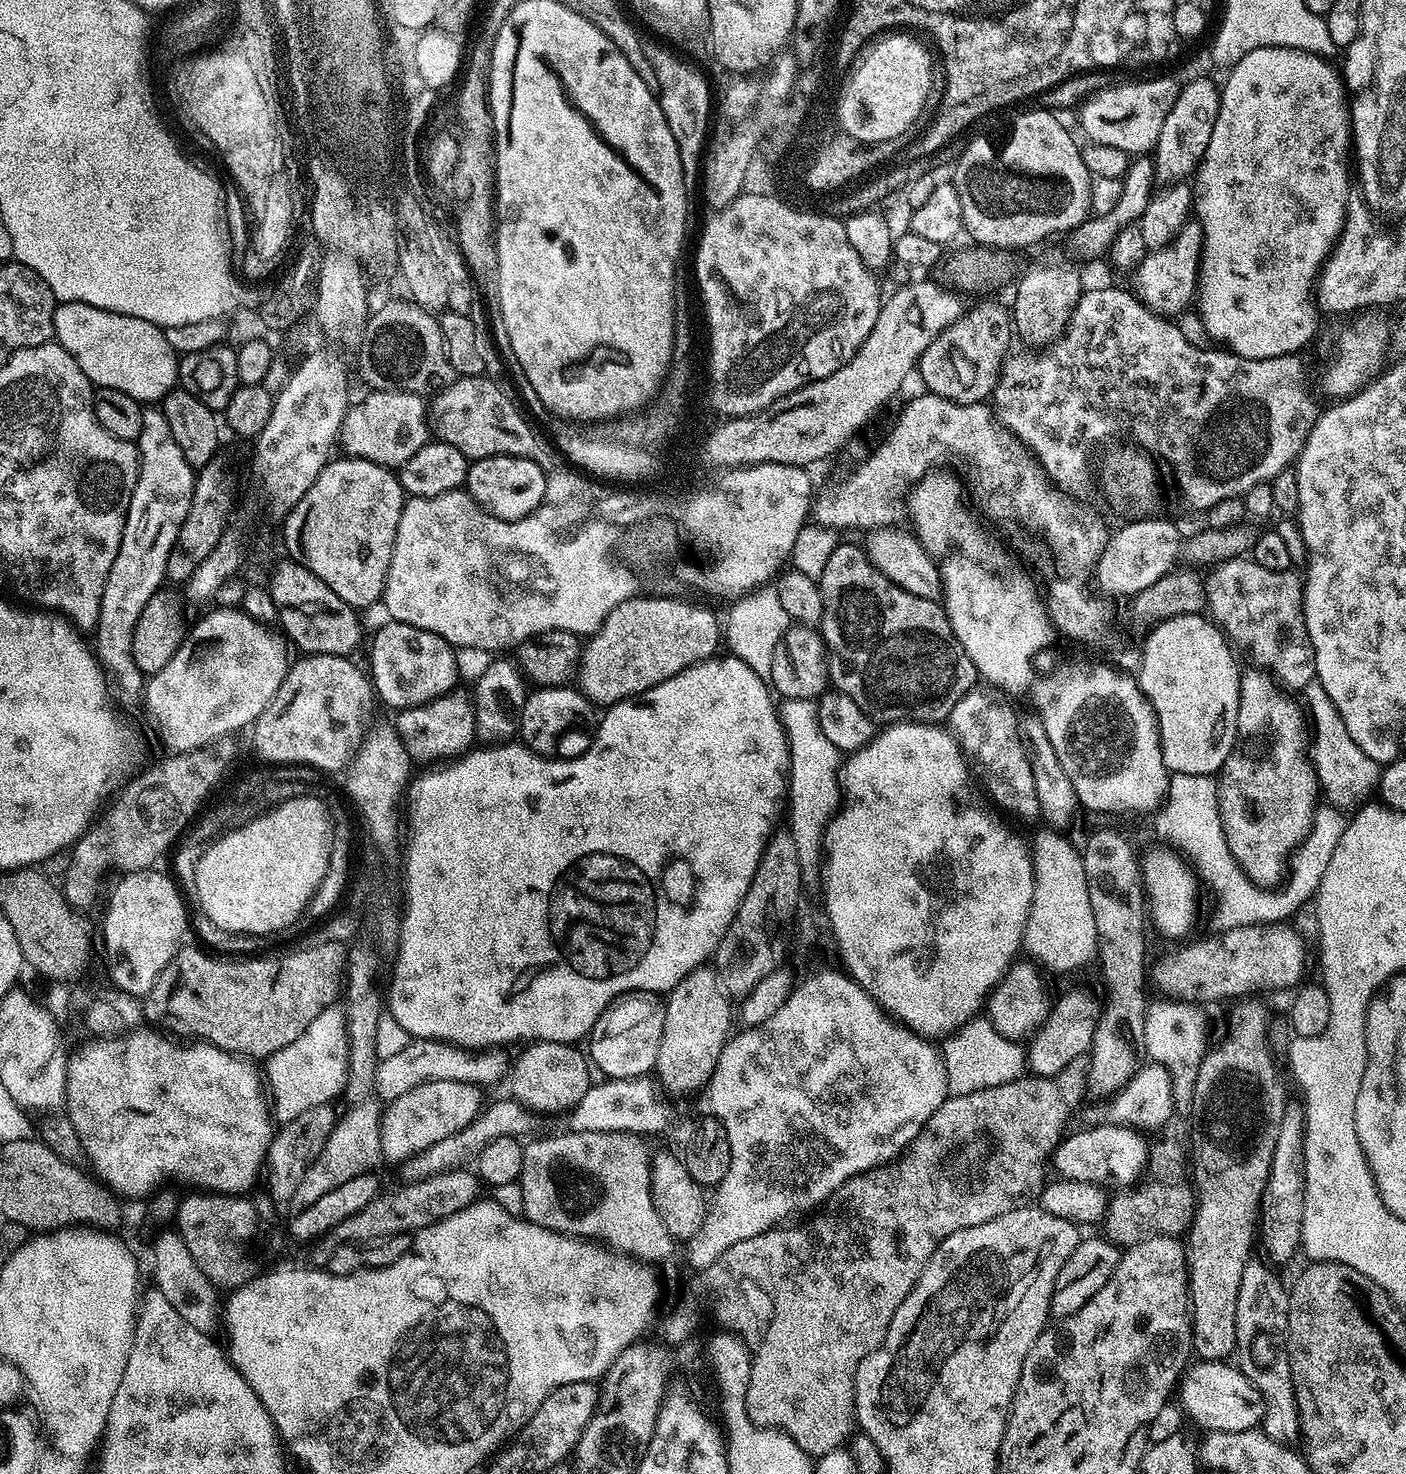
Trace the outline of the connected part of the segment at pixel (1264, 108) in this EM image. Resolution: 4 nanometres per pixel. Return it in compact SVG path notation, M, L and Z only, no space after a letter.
M1293 46L1293 47L1291 47L1291 48L1262 48L1262 49L1256 49L1256 50L1250 50L1250 52L1249 52L1249 53L1246 53L1246 55L1245 55L1245 56L1244 56L1244 57L1243 57L1243 58L1241 58L1241 60L1240 60L1240 61L1238 61L1238 63L1237 63L1237 64L1235 64L1235 65L1233 65L1233 66L1232 66L1232 67L1231 67L1231 68L1230 68L1230 71L1229 71L1229 72L1228 72L1228 73L1227 73L1227 74L1229 74L1229 76L1228 76L1228 81L1226 81L1226 82L1225 82L1225 84L1224 84L1224 82L1223 82L1223 84L1222 84L1222 91L1221 91L1221 94L1220 94L1220 109L1219 109L1219 110L1218 110L1218 116L1217 116L1217 121L1216 121L1216 122L1214 122L1214 128L1213 128L1213 133L1212 133L1212 135L1211 135L1211 136L1210 136L1210 142L1209 142L1209 145L1208 145L1208 146L1206 146L1206 150L1205 150L1205 154L1204 154L1204 157L1203 157L1203 159L1202 159L1202 161L1201 161L1201 162L1200 162L1200 163L1199 163L1199 165L1198 165L1198 171L1197 171L1197 172L1196 172L1196 173L1195 173L1195 176L1194 176L1194 179L1195 179L1195 178L1196 178L1196 184L1195 184L1195 183L1194 183L1194 214L1195 214L1195 217L1196 217L1196 216L1198 216L1198 217L1196 217L1196 218L1197 218L1197 219L1198 219L1198 223L1199 223L1199 226L1200 226L1200 228L1201 228L1201 231L1202 231L1202 232L1203 232L1203 233L1204 233L1204 247L1203 247L1203 249L1202 249L1202 253L1201 253L1201 255L1200 255L1200 275L1199 275L1199 277L1198 277L1198 304L1199 304L1199 300L1200 300L1200 320L1201 320L1201 322L1202 322L1202 323L1204 323L1204 328L1205 328L1205 330L1206 330L1206 331L1208 331L1208 332L1209 332L1209 334L1210 334L1210 335L1212 335L1212 336L1213 336L1213 338L1214 338L1214 339L1216 339L1216 340L1217 340L1217 342L1218 342L1218 343L1220 343L1220 344L1217 344L1217 345L1220 345L1220 346L1223 346L1223 347L1224 347L1224 348L1225 348L1225 349L1227 349L1227 351L1229 351L1229 352L1231 352L1231 353L1232 353L1232 355L1233 355L1233 356L1241 356L1241 357L1242 357L1242 358L1250 358L1250 359L1251 359L1251 360L1265 360L1265 359L1266 359L1266 358L1278 358L1278 357L1279 357L1279 356L1290 356L1290 355L1293 355L1293 354L1296 354L1296 353L1299 353L1299 352L1300 352L1300 351L1301 351L1301 350L1300 350L1300 349L1299 349L1299 348L1304 348L1304 347L1306 347L1306 346L1307 346L1307 344L1308 344L1308 343L1310 343L1310 342L1311 342L1311 340L1312 340L1312 339L1314 339L1314 338L1315 338L1315 336L1316 336L1316 304L1315 304L1315 302L1314 302L1314 301L1312 301L1312 287L1314 287L1314 286L1315 286L1315 284L1316 284L1316 275L1318 275L1318 274L1319 274L1319 272L1322 272L1322 269L1323 269L1323 268L1324 268L1324 267L1325 267L1325 264L1326 264L1326 261L1327 261L1327 260L1328 260L1328 259L1329 259L1329 257L1331 257L1331 254L1332 254L1332 249L1333 249L1333 248L1335 248L1335 246L1336 246L1336 241L1337 241L1337 240L1339 240L1339 239L1340 239L1340 233L1341 233L1341 232L1343 232L1343 230L1344 230L1344 218L1345 218L1345 216L1347 216L1347 214L1348 214L1348 205L1349 205L1349 203L1350 203L1350 195L1349 195L1349 196L1348 196L1348 150L1349 150L1349 154L1350 154L1350 145L1351 145L1351 144L1352 144L1352 143L1353 143L1353 133L1352 133L1352 131L1351 131L1351 121L1350 121L1350 110L1349 110L1349 107L1348 107L1348 106L1347 106L1347 103L1346 103L1346 92L1345 92L1345 89L1344 89L1344 86L1343 86L1343 83L1342 83L1342 80L1341 80L1341 77L1340 77L1340 76L1339 76L1339 73L1338 73L1338 72L1337 72L1337 71L1336 71L1336 73L1335 73L1335 72L1334 72L1334 71L1333 71L1333 70L1332 70L1332 68L1331 68L1331 66L1330 66L1330 65L1328 65L1328 64L1327 64L1327 62L1326 62L1326 61L1324 61L1324 59L1325 59L1325 57L1324 57L1324 56L1323 56L1323 55L1316 55L1316 54L1315 54L1315 53L1313 53L1313 52L1309 52L1309 51L1304 51L1304 50L1301 50L1301 49L1300 49L1300 48L1299 48L1299 47L1296 47L1296 46Z

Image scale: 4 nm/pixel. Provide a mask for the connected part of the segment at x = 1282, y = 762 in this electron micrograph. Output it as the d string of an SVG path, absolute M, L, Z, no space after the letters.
M1244 674L1240 678L1237 742L1218 773L1218 791L1224 833L1236 861L1255 884L1271 888L1281 883L1290 855L1311 832L1312 816L1318 807L1316 795L1320 796L1322 791L1310 755L1310 736L1301 705L1296 705L1291 695L1272 691L1274 684L1267 675L1256 675L1260 676Z

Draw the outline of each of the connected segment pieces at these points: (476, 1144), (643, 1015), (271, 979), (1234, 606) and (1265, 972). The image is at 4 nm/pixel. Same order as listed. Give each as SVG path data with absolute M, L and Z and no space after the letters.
M515 1098L507 1099L496 1100L493 1104L491 1101L480 1115L474 1118L474 1122L470 1122L470 1126L458 1130L458 1134L450 1134L450 1138L442 1138L442 1142L434 1142L434 1146L422 1150L418 1154L409 1156L399 1165L401 1181L426 1180L431 1176L437 1176L443 1172L453 1172L456 1168L471 1165L480 1157L482 1150L486 1150L486 1146L490 1146L490 1142L494 1142L496 1138L531 1137L535 1133L532 1131L536 1128L537 1113L524 1104L518 1103Z
M627 992L620 996L594 1022L590 1035L587 1037L587 1055L597 1069L601 1068L605 1077L613 1080L634 1080L637 1076L648 1076L655 1069L658 1058L658 1048L662 1042L666 1014L664 1013L665 1001L655 992Z
M329 942L313 949L294 950L289 956L276 956L273 960L254 960L258 958L224 959L228 960L215 960L214 957L207 956L200 948L188 948L188 946L179 948L174 954L174 958L164 967L162 974L156 979L156 985L150 989L147 996L143 997L144 1016L152 1023L149 1025L155 1026L176 1038L193 1036L191 1038L193 1041L213 1044L216 1048L220 1048L224 1052L231 1052L241 1058L256 1058L252 1056L267 1058L278 1050L290 1046L290 1042L294 1042L294 1038L298 1038L298 1034L302 1034L302 1030L306 1030L306 1026L310 1026L310 1022L314 1022L314 1018L318 1018L318 1014L322 1014L322 1010L326 1010L331 1004L337 1003L342 992L342 985L345 983L346 948L344 944L338 942Z
M1239 556L1230 562L1216 565L1207 573L1204 580L1207 615L1220 625L1229 641L1241 653L1244 651L1260 667L1257 669L1263 670L1281 689L1292 694L1299 693L1308 683L1316 680L1314 650L1304 617L1304 585L1301 577L1299 575L1296 577L1294 573L1292 570L1286 572L1266 570L1266 566L1258 566L1256 560L1248 556Z
M1281 922L1281 923L1278 923L1278 924L1251 924L1250 926L1238 926L1237 928L1229 928L1223 934L1216 934L1216 935L1220 935L1220 936L1210 936L1206 940L1196 942L1196 943L1182 949L1181 952L1177 954L1174 962L1170 963L1165 968L1164 978L1176 990L1175 995L1177 997L1186 999L1190 1002L1199 1002L1201 1005L1204 1005L1204 1006L1208 1006L1208 1003L1210 1003L1211 1000L1228 1000L1227 1002L1235 1001L1237 998L1242 998L1242 997L1245 997L1247 994L1255 993L1255 992L1252 992L1252 991L1255 990L1255 988L1292 988L1293 987L1292 989L1295 989L1297 987L1297 985L1299 985L1301 983L1301 981L1299 982L1299 980L1302 979L1303 976L1304 976L1304 940L1303 940L1302 937L1299 936L1298 933L1295 932L1294 929L1291 928L1292 926L1293 925L1291 923Z

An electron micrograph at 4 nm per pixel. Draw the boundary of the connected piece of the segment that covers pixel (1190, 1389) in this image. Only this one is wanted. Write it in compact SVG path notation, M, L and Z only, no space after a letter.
M1200 1360L1193 1363L1182 1377L1178 1396L1179 1392L1185 1410L1209 1433L1250 1431L1264 1419L1265 1406L1262 1393L1249 1382L1237 1367L1228 1362Z

